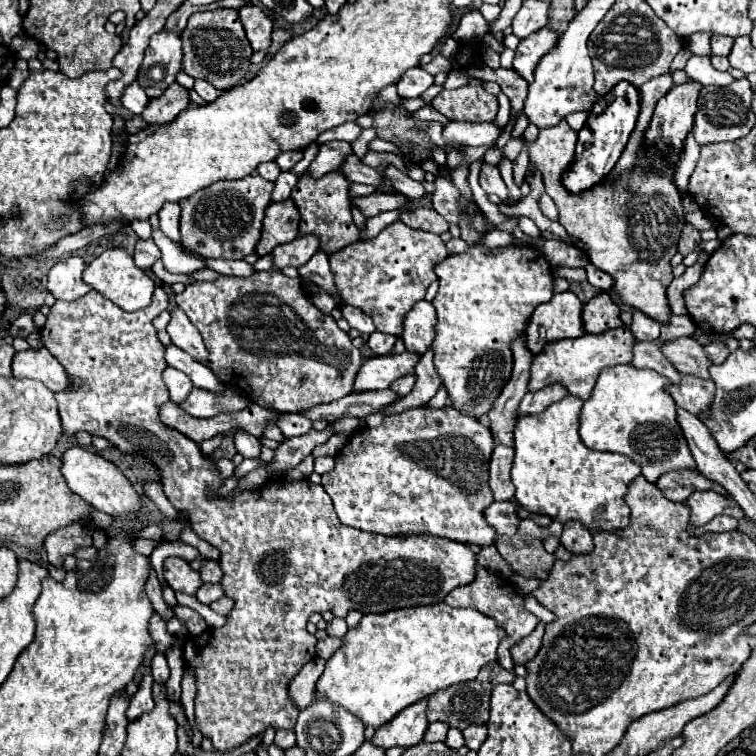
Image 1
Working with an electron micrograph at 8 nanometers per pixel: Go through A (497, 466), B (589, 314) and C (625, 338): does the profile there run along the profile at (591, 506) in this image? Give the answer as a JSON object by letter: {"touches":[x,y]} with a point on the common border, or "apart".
{"A":{"touches":[510,471]},"B":"apart","C":{"touches":[576,398]}}

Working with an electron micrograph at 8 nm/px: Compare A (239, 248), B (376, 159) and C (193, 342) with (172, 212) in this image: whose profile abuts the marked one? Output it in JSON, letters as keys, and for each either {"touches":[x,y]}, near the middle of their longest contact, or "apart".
{"A":{"touches":[179,222]},"B":"apart","C":"apart"}

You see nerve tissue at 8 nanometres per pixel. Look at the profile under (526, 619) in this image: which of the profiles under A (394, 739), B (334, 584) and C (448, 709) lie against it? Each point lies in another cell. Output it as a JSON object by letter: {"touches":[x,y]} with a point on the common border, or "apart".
{"A":"apart","B":{"touches":[463,585]},"C":{"touches":[504,667]}}

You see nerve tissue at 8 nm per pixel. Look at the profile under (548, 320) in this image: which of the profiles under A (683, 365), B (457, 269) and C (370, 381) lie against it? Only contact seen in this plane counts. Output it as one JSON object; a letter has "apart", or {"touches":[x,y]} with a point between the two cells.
{"A":"apart","B":{"touches":[533,311]},"C":"apart"}

